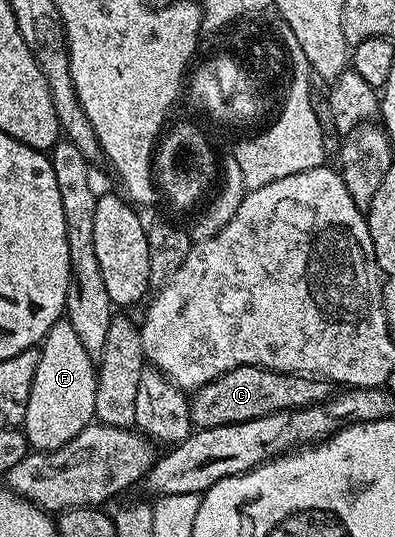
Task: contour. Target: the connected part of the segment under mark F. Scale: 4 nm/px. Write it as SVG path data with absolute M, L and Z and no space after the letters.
M61 318L47 332L39 348L37 374L33 374L33 390L29 390L29 402L25 406L25 418L21 431L27 437L27 443L34 451L52 452L68 444L81 430L95 420L95 403L97 402L97 364L90 354L81 346L81 338L77 338L77 330L65 318Z

